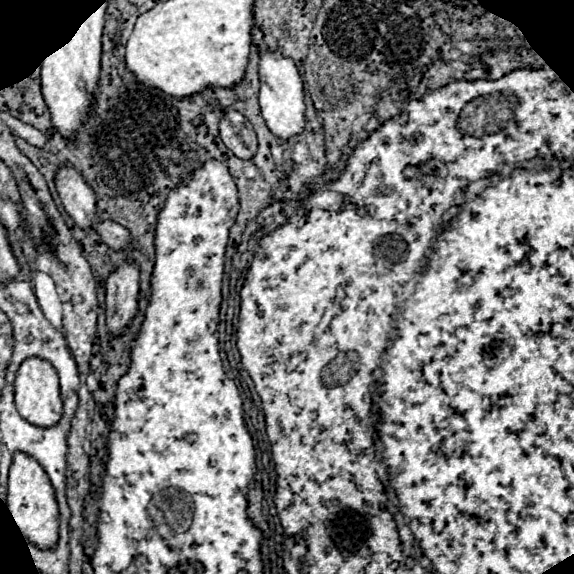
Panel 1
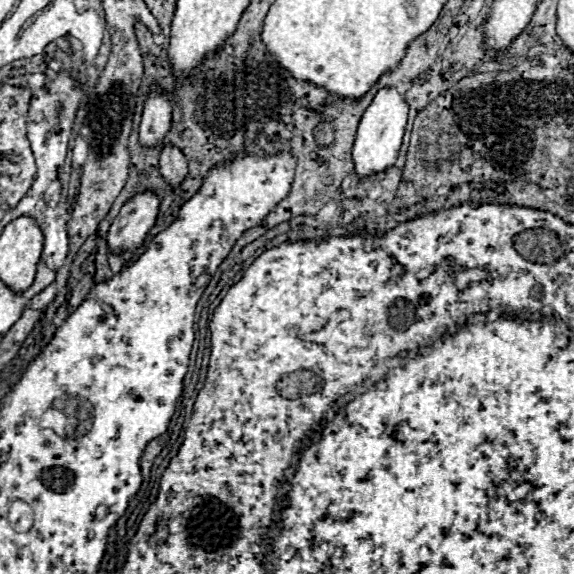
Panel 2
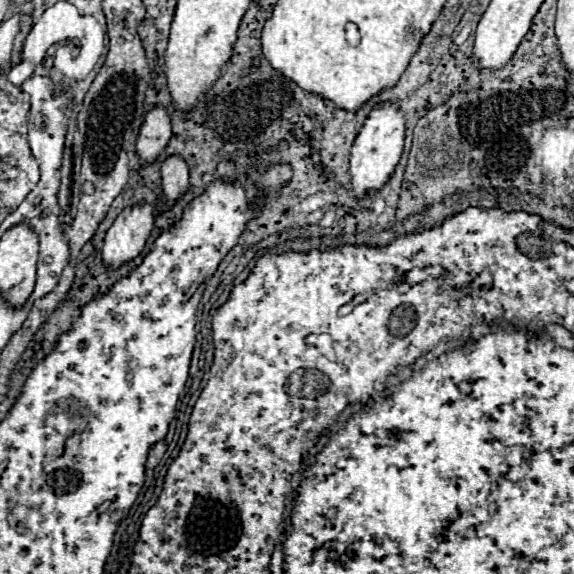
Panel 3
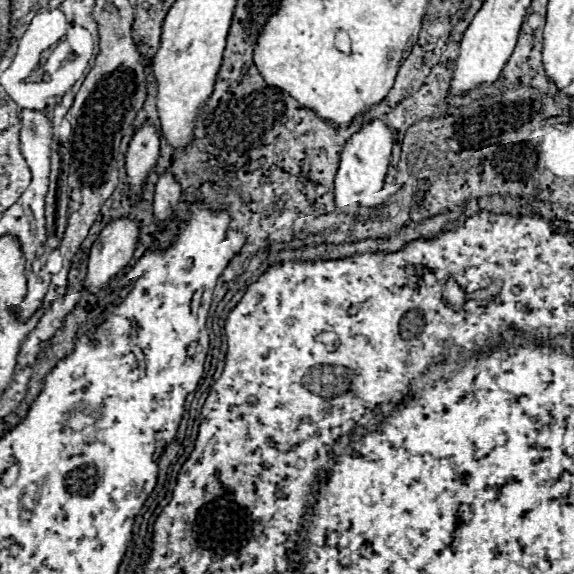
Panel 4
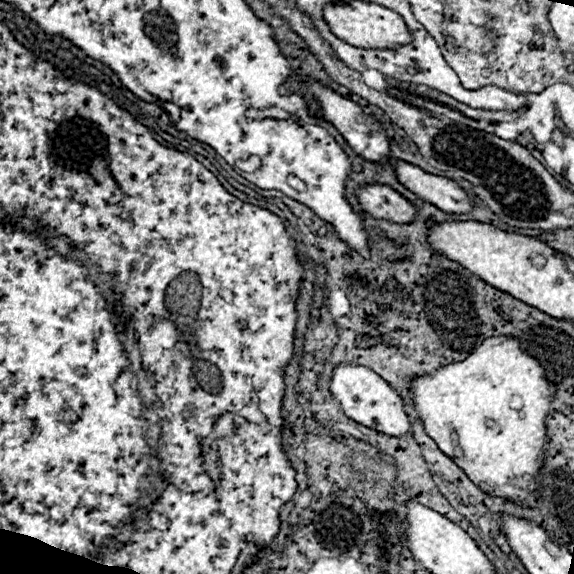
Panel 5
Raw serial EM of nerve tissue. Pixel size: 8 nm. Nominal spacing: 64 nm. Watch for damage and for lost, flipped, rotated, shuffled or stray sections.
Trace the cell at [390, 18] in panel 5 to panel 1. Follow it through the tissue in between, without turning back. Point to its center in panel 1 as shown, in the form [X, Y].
[38, 396]

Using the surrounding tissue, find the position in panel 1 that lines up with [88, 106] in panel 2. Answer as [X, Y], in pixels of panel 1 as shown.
[23, 238]

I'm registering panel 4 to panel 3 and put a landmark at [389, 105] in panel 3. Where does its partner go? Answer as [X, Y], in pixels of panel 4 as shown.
[378, 108]

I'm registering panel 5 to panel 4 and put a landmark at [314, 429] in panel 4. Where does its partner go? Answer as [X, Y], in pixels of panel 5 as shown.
[144, 260]

